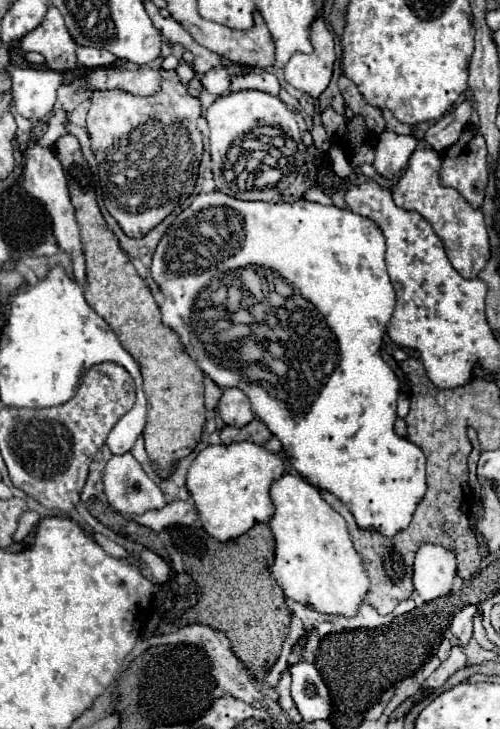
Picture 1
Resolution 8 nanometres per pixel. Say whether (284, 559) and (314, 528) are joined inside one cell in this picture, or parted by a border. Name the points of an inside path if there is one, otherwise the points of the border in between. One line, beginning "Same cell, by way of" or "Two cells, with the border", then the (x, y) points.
Same cell, by way of (300, 546)

